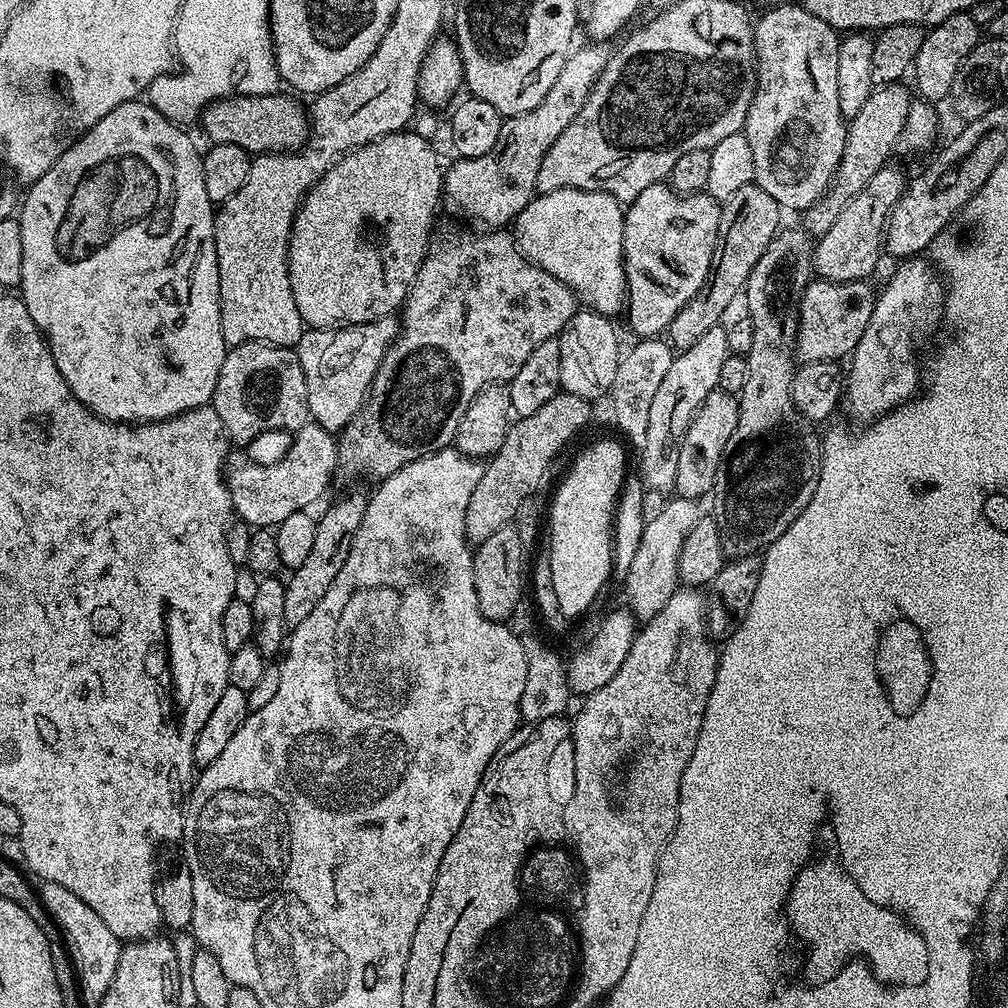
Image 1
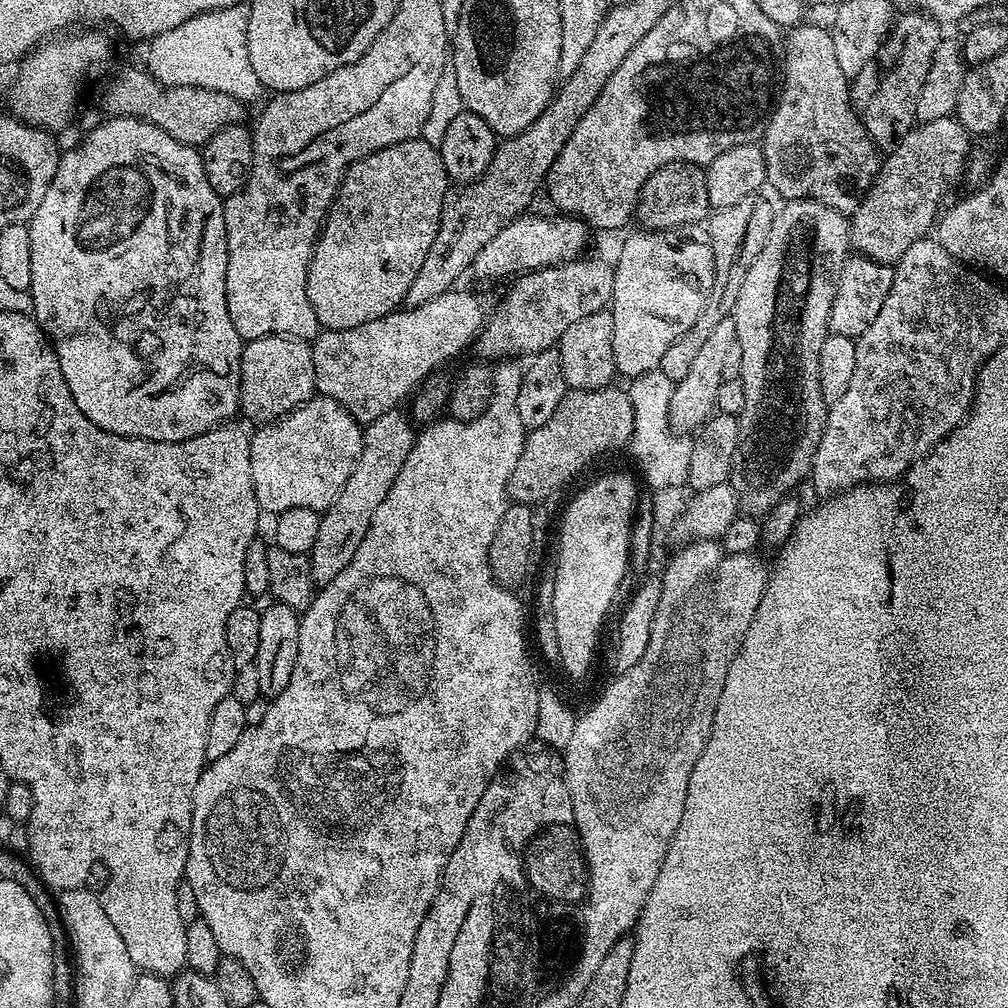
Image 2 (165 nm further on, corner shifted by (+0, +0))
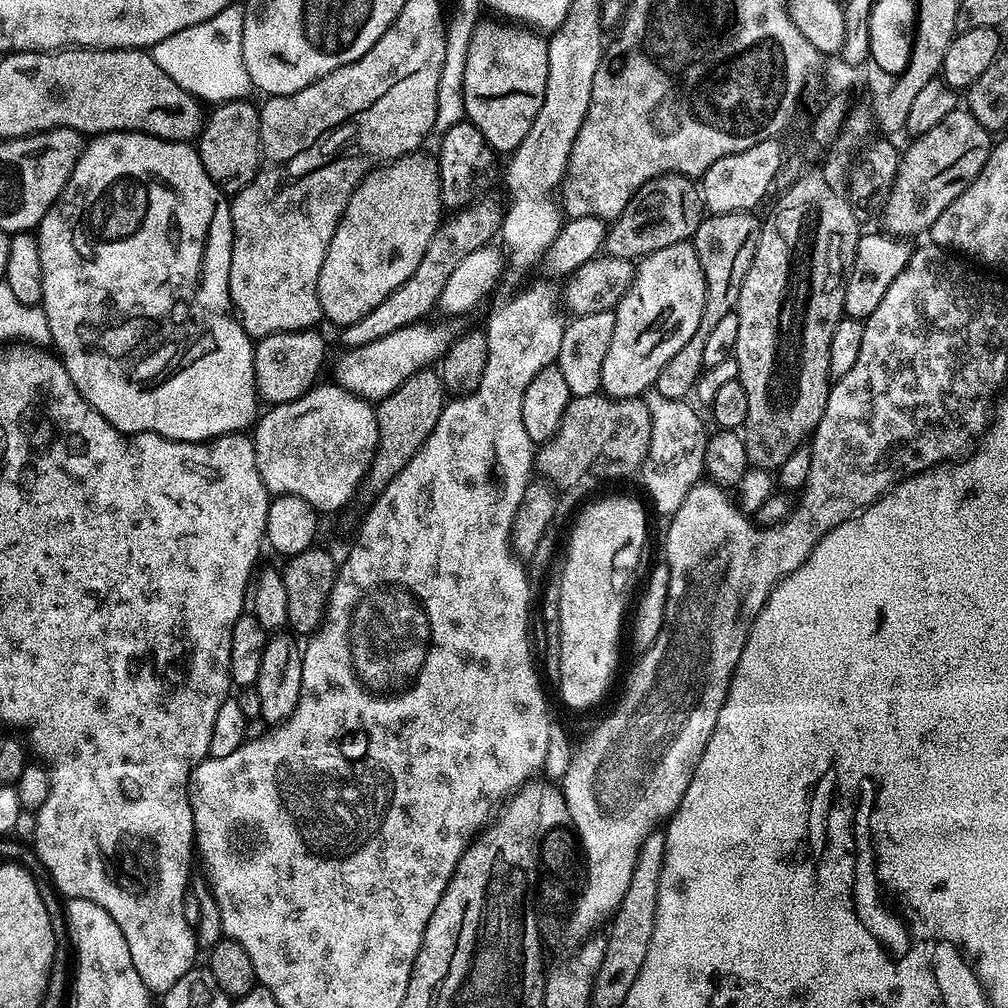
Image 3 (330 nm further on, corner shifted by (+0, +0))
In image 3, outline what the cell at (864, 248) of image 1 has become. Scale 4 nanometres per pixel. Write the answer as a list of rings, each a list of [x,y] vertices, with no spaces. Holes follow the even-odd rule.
[[[967,110],[946,114],[934,130],[915,137],[912,145],[903,149],[895,186],[882,213],[888,223],[887,231],[897,238],[912,238],[915,232],[927,233],[932,224],[978,178],[986,158],[992,153],[993,137]]]

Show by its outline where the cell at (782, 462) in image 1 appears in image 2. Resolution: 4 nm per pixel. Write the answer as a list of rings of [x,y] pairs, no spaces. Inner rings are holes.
[[[811,198],[806,200],[793,200],[783,205],[784,209],[776,212],[774,222],[770,226],[770,232],[776,232],[776,236],[780,236],[780,240],[784,240],[784,244],[780,244],[780,256],[776,256],[776,260],[780,260],[780,276],[776,276],[776,292],[768,292],[768,296],[772,296],[772,320],[740,320],[740,330],[736,336],[744,336],[744,340],[748,340],[748,336],[768,336],[768,356],[764,356],[764,376],[739,376],[741,382],[746,380],[760,380],[760,384],[748,384],[748,412],[741,410],[738,415],[740,421],[740,433],[738,434],[738,446],[734,454],[734,462],[732,463],[732,475],[730,483],[732,489],[736,491],[736,497],[740,503],[740,512],[743,515],[753,518],[763,518],[768,515],[768,511],[783,498],[783,496],[795,493],[796,487],[800,483],[809,479],[812,463],[814,462],[814,454],[816,453],[817,442],[822,438],[824,427],[828,421],[829,405],[824,400],[822,394],[822,386],[818,378],[818,362],[822,354],[822,342],[830,334],[828,323],[830,322],[830,314],[832,313],[832,303],[834,302],[834,294],[836,293],[836,277],[838,275],[838,259],[836,256],[843,257],[849,251],[850,241],[848,238],[849,221],[846,219],[845,213],[838,211],[836,208],[826,206],[820,200]]]

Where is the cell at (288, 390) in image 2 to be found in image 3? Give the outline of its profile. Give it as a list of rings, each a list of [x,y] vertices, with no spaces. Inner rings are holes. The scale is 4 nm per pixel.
[[[320,330],[275,332],[259,337],[254,344],[254,374],[259,399],[268,400],[269,405],[297,400],[321,379],[320,367],[323,364],[324,336]]]

